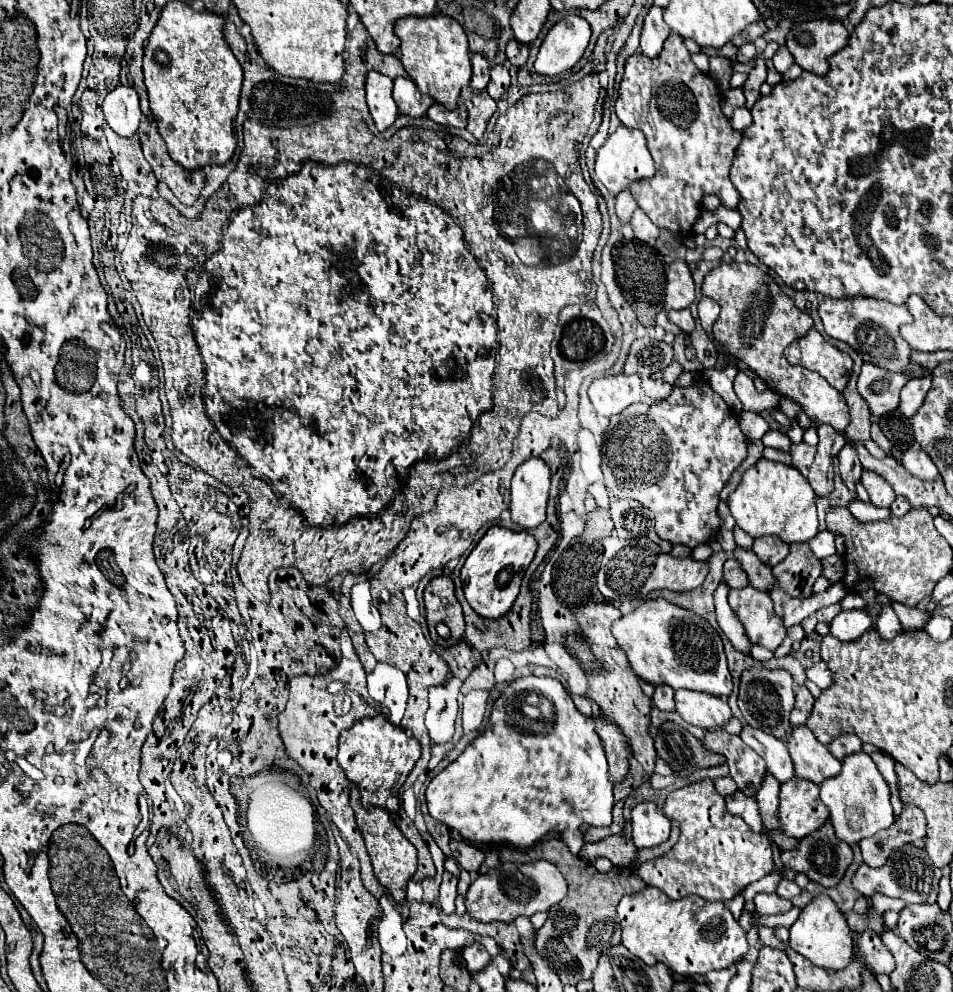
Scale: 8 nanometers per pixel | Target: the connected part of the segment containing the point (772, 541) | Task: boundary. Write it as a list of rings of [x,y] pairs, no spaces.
[[[767,535],[767,537],[755,539],[753,553],[757,553],[757,557],[765,565],[775,567],[777,563],[781,563],[789,555],[789,545],[785,541],[781,541],[779,537],[775,537],[775,535]]]

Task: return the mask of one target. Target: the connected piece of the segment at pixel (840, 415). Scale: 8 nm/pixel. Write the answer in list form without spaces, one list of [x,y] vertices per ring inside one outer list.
[[[719,263],[705,275],[701,291],[721,305],[721,315],[713,325],[713,339],[729,355],[749,365],[769,385],[769,389],[799,403],[807,417],[813,419],[815,427],[829,423],[841,433],[847,429],[849,407],[843,395],[819,373],[795,367],[785,359],[785,347],[807,335],[807,331],[813,329],[813,319],[795,307],[793,299],[783,293],[769,273],[751,263]]]

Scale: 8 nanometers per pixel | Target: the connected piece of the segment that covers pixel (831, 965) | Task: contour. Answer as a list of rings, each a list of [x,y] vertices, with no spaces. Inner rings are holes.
[[[819,895],[817,899],[813,899],[803,913],[799,915],[799,919],[791,925],[789,929],[789,945],[793,951],[801,953],[803,957],[807,957],[813,965],[829,969],[829,971],[839,971],[845,969],[851,963],[853,957],[853,933],[843,917],[843,913],[839,911],[839,907],[835,905],[835,901],[829,895]]]

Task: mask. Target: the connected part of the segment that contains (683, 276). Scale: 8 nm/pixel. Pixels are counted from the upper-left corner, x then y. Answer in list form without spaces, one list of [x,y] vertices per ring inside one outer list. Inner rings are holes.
[[[683,259],[667,265],[665,309],[685,309],[695,301],[695,281]]]

